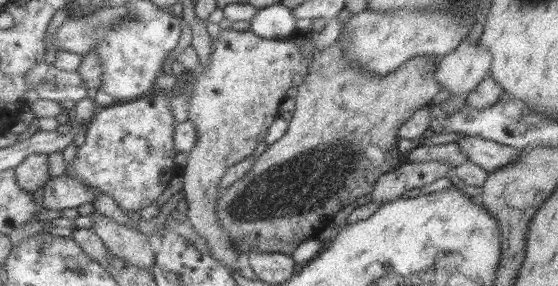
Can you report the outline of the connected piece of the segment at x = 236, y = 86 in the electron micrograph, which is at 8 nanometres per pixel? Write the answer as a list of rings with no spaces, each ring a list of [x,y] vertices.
[[[232,28],[222,30],[219,37],[212,39],[211,60],[201,74],[193,74],[188,86],[181,94],[191,94],[188,109],[188,119],[195,123],[197,143],[191,149],[188,163],[183,167],[184,198],[187,200],[189,224],[205,238],[210,255],[228,269],[239,270],[240,253],[229,241],[228,232],[220,225],[216,217],[216,202],[223,196],[224,189],[220,187],[222,176],[230,166],[247,158],[255,148],[265,141],[269,127],[277,118],[277,110],[287,97],[289,88],[299,87],[310,71],[310,54],[303,48],[301,40],[290,38],[273,39],[261,38],[249,31],[239,31]]]

